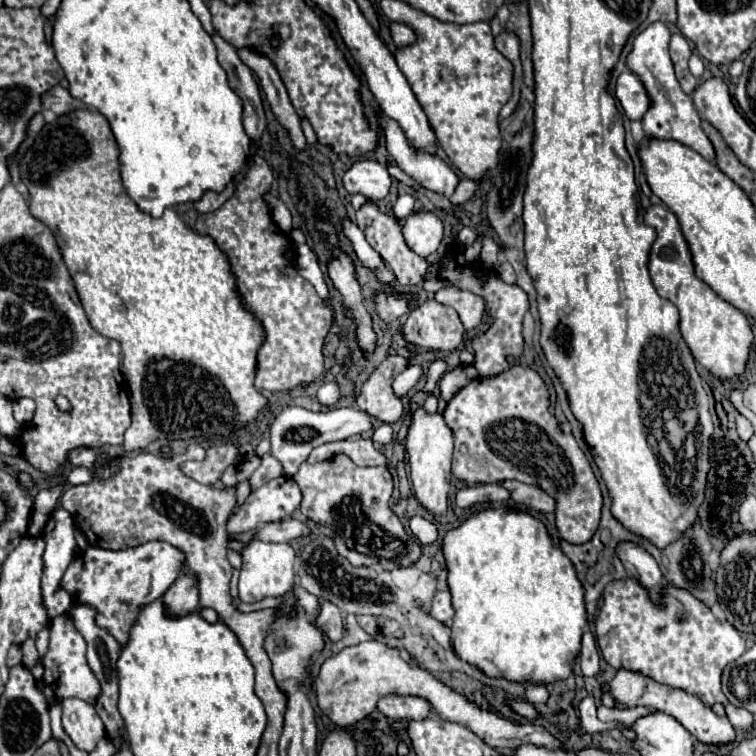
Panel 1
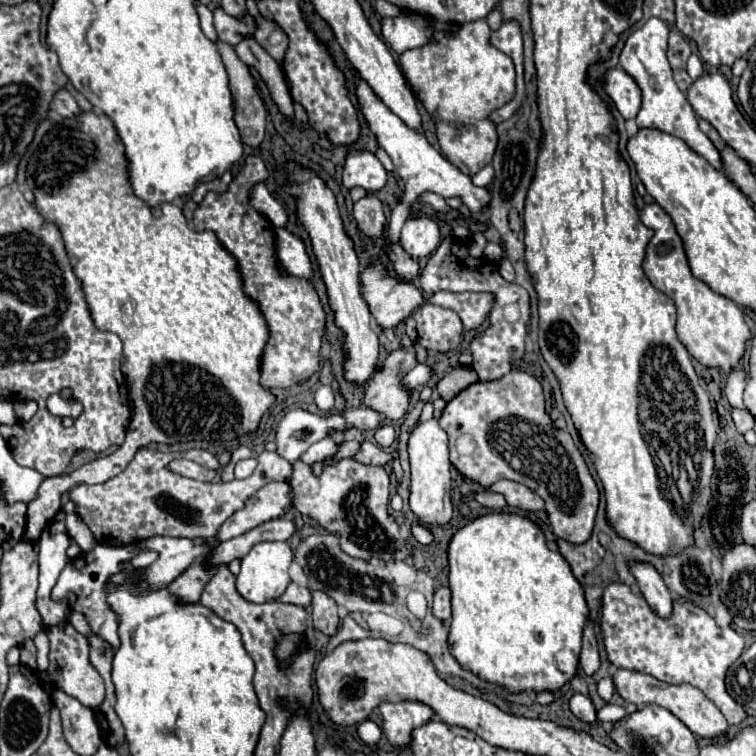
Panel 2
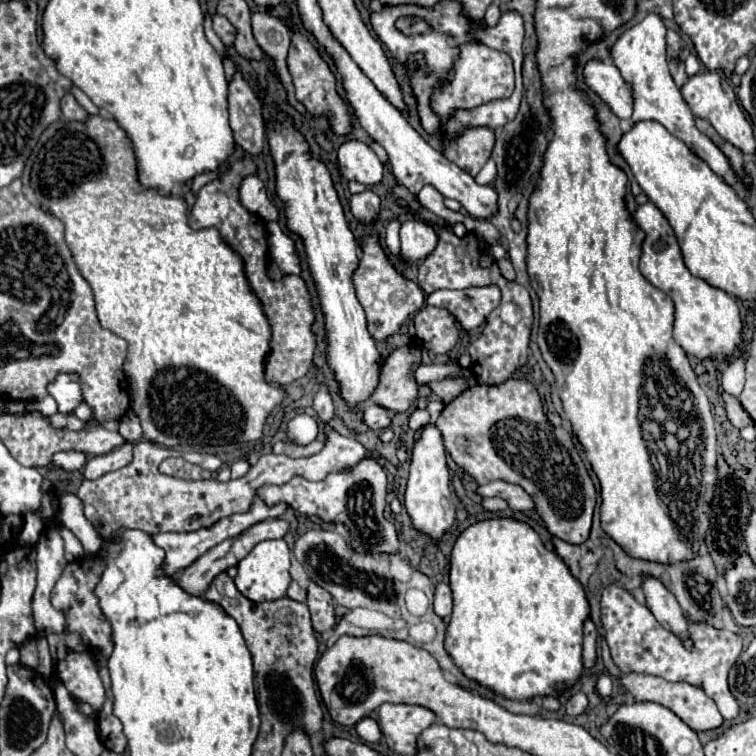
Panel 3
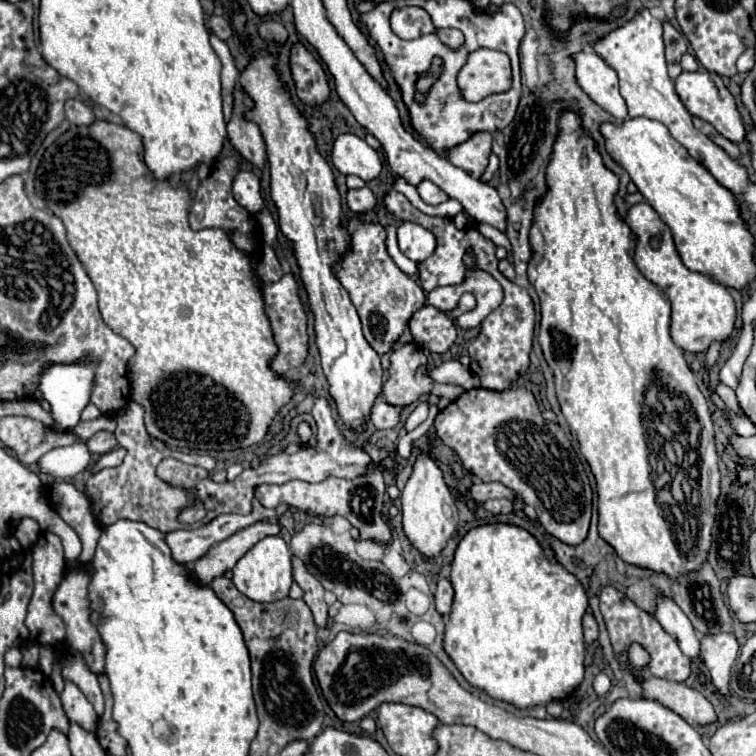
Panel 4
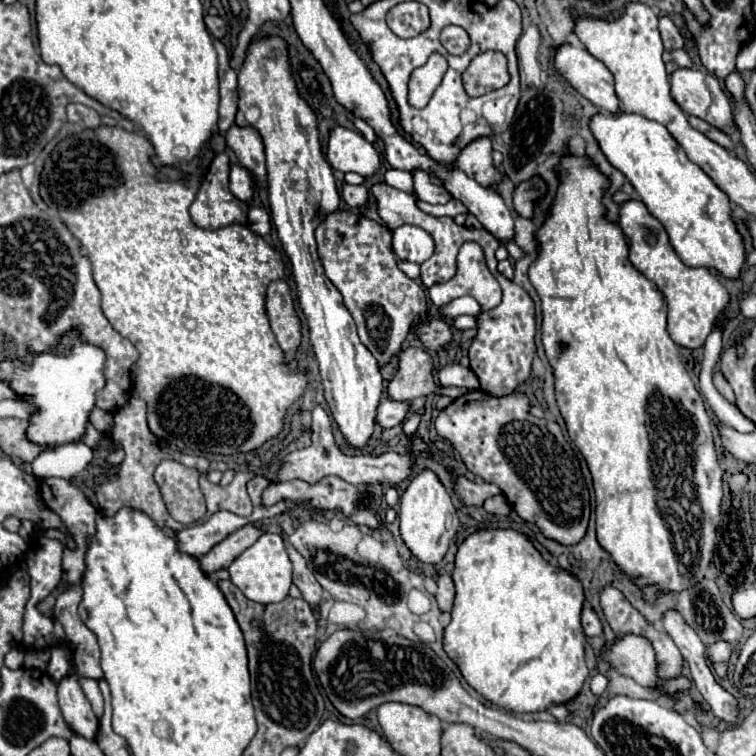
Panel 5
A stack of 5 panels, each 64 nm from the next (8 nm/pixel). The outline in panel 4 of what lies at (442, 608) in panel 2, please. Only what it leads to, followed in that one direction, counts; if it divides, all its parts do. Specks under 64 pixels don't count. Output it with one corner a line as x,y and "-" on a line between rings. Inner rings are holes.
440,578
438,580
438,590
434,594
434,602
436,602
436,610
440,614
450,614
450,606
452,606
452,598
454,598
454,590
448,578

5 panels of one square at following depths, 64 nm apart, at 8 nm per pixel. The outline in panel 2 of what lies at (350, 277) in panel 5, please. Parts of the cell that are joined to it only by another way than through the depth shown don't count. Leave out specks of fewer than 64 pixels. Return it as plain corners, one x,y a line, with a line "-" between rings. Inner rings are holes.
372,260
364,272
360,274
360,290
362,290
362,298
366,300
370,314
376,322
376,326
380,330
388,330
388,328
396,328
400,322
404,322
416,308
420,308
424,304
424,296
420,292
420,288
416,288
412,282
404,282
400,278
390,276
380,262

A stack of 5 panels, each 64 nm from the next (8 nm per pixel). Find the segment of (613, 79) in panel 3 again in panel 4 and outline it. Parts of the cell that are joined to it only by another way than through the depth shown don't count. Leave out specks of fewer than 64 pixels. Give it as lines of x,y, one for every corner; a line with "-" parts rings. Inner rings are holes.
590,48
586,52
578,52
572,56
576,66
576,82
578,86
608,114
612,114
618,120
624,120
628,116
628,110
624,108
624,98
618,92
618,80
616,72
608,68
608,64
596,56

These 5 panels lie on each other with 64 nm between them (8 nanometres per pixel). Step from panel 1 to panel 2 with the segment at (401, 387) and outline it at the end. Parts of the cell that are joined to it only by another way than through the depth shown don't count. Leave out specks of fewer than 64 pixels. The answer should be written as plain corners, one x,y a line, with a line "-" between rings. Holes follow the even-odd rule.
418,364
412,372
408,372
404,376
404,386
406,388
416,388
420,384
428,384
434,376
434,370
428,364

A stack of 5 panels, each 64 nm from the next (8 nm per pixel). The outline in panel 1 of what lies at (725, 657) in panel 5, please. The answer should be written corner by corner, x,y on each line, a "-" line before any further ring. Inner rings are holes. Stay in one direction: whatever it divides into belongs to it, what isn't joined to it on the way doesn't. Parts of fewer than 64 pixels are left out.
632,578
612,580
604,588
604,594
602,594
602,606
600,606
600,614
596,618
596,640
602,650
604,660
610,666
614,666
616,670
626,668
626,670
642,672
660,684
698,694
704,700
704,704
708,704
708,706
720,702
720,704
724,704
728,720
734,728
748,730
754,724
752,714
744,708
732,705
724,696
722,684
720,684
722,670
744,654
746,642
732,624
720,624
714,618
714,614
708,610
708,606
700,604
700,600
696,600
694,596
688,596
688,592
680,592
680,588
664,586
664,608
658,608
652,604
648,592
640,584
636,584
636,580
632,580

